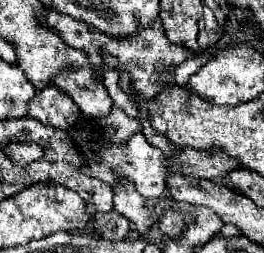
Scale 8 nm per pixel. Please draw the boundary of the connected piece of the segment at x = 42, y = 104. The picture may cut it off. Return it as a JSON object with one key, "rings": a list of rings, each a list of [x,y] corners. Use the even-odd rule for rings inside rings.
{"rings":[[[46,87],[42,91],[36,91],[34,99],[30,99],[28,117],[34,117],[62,131],[70,131],[82,117],[82,111],[64,91],[58,87]]]}

